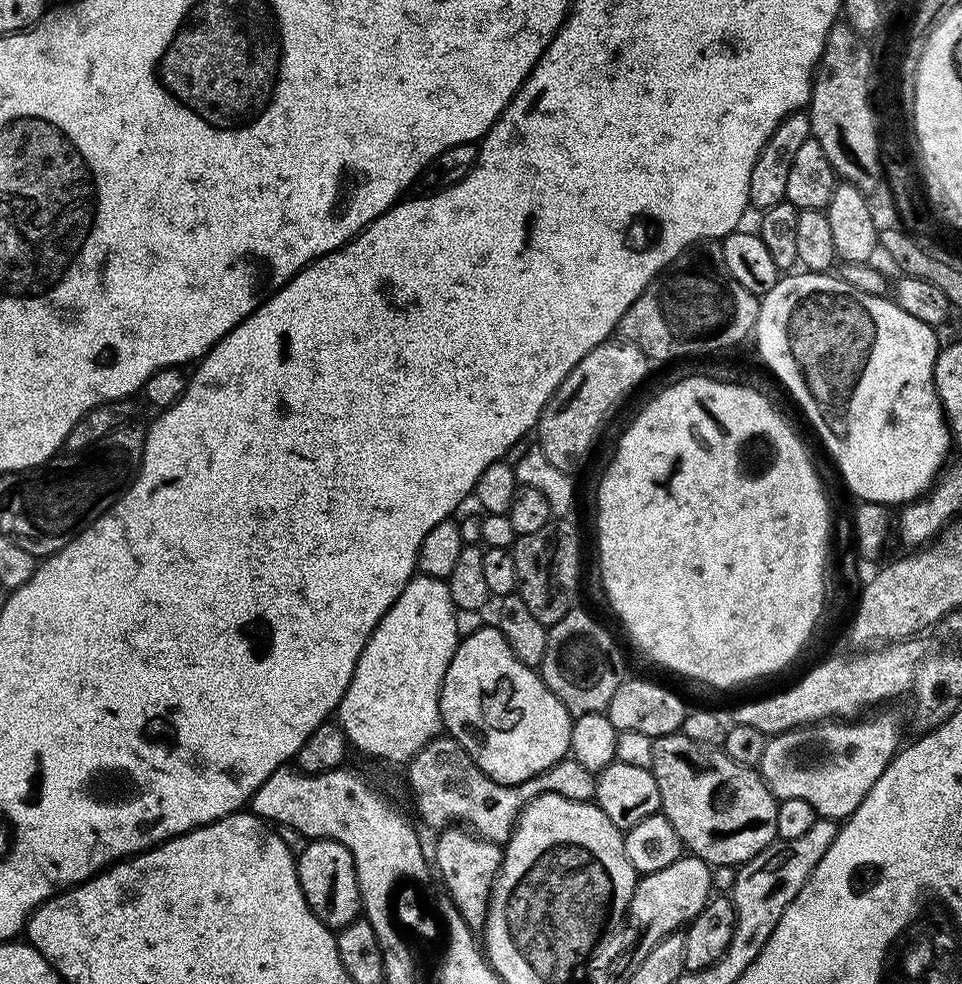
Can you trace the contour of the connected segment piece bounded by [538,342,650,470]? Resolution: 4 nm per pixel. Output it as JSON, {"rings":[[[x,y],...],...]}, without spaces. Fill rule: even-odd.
{"rings":[[[605,342],[590,350],[540,411],[538,446],[554,466],[572,470],[591,450],[600,427],[611,418],[612,411],[643,382],[648,372],[650,358],[641,348],[627,342],[612,343]]]}

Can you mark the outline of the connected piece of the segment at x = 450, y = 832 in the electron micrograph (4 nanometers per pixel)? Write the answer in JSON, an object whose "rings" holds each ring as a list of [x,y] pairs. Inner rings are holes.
{"rings":[[[449,826],[439,833],[436,840],[436,866],[434,868],[440,871],[440,876],[444,879],[444,884],[448,887],[447,895],[460,913],[468,919],[469,922],[483,921],[488,915],[488,897],[492,890],[492,883],[496,880],[500,872],[500,857],[502,848],[499,844],[493,844],[490,840],[483,840],[481,836],[469,834],[467,831],[455,832],[455,827]]]}

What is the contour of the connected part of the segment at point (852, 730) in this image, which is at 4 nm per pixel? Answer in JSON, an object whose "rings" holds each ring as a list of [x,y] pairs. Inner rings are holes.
{"rings":[[[879,712],[872,714],[877,716],[869,715],[855,722],[809,724],[802,728],[792,728],[788,732],[779,732],[777,736],[771,737],[758,765],[764,784],[772,791],[777,801],[798,798],[810,805],[816,811],[817,817],[840,822],[851,816],[853,810],[862,802],[862,798],[866,798],[870,786],[878,782],[882,770],[886,770],[886,766],[902,744],[899,722],[890,713]]]}

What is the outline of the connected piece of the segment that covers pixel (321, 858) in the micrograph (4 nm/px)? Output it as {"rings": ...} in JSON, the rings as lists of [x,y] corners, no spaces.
{"rings":[[[309,839],[304,849],[296,856],[296,874],[306,902],[329,928],[333,930],[345,928],[361,915],[354,858],[338,841]]]}

